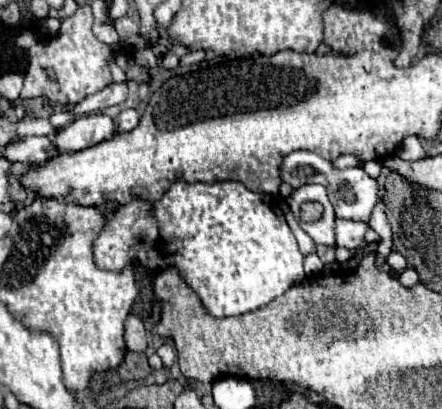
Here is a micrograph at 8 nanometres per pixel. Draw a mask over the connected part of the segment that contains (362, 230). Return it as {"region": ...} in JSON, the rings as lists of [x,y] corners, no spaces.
{"region":[[[337,219],[335,229],[337,229],[337,247],[357,249],[365,239],[369,223],[351,221],[351,219]]]}

